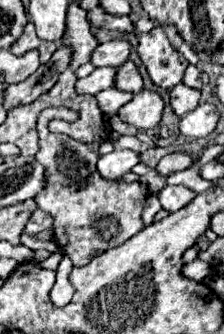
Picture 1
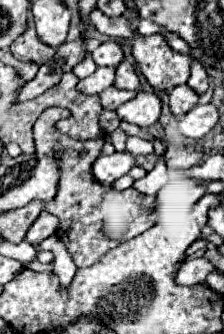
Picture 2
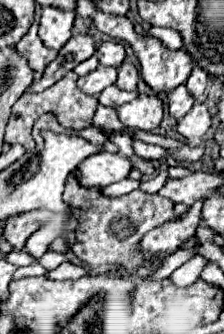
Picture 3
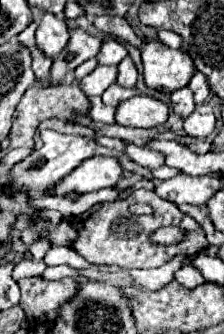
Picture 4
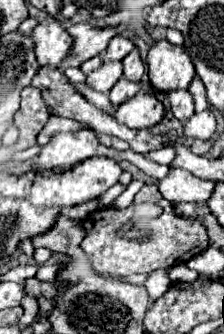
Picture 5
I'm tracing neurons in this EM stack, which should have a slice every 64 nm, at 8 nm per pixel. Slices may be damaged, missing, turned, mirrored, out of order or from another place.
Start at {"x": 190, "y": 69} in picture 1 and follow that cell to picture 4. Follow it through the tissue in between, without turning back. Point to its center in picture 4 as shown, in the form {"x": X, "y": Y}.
{"x": 198, "y": 84}

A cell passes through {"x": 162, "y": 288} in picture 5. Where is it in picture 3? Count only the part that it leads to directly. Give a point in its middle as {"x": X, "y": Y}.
{"x": 174, "y": 260}

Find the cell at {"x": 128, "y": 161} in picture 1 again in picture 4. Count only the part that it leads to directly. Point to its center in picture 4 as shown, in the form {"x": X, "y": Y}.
{"x": 96, "y": 173}

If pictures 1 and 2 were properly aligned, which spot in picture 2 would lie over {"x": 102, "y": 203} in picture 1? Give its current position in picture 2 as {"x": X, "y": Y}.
{"x": 100, "y": 203}

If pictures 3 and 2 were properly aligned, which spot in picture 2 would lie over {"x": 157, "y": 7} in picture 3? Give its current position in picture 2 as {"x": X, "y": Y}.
{"x": 156, "y": 7}

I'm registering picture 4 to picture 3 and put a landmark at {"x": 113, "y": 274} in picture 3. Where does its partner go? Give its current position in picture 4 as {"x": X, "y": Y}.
{"x": 111, "y": 272}

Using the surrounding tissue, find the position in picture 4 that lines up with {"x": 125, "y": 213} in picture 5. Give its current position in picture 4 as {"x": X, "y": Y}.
{"x": 123, "y": 211}

